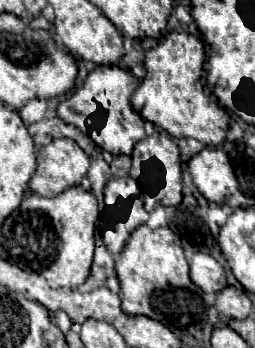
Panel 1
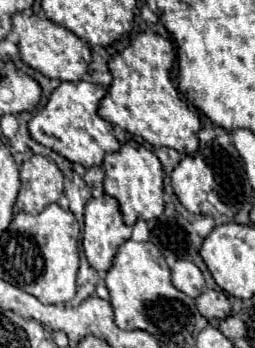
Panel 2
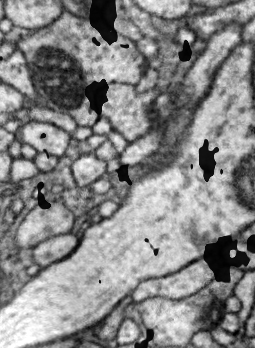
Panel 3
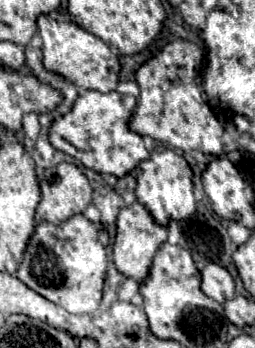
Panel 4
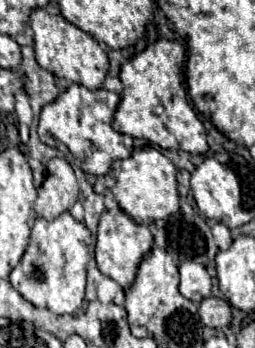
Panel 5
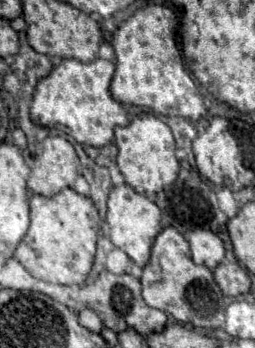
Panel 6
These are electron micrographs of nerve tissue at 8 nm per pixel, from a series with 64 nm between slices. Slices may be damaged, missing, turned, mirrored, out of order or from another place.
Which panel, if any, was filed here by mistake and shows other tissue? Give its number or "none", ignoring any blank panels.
3

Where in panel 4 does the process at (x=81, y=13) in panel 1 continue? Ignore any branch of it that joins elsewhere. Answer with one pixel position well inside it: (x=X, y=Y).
(x=82, y=57)

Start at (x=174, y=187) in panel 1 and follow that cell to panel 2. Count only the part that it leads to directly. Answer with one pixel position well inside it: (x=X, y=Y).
(x=134, y=177)

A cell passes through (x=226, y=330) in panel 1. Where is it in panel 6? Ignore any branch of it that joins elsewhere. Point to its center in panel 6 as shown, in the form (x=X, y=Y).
(x=244, y=321)

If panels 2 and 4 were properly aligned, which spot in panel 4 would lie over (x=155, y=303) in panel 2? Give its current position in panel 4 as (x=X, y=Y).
(x=185, y=308)

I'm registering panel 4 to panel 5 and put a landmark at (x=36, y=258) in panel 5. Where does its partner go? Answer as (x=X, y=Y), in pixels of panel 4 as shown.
(x=44, y=259)

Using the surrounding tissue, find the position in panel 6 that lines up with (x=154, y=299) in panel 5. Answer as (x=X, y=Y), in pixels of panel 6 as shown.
(x=166, y=268)

